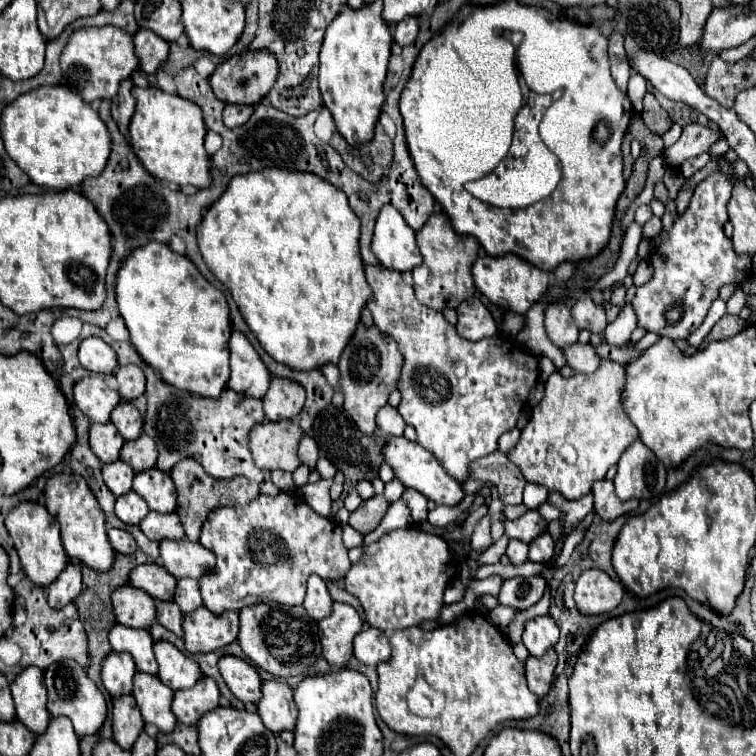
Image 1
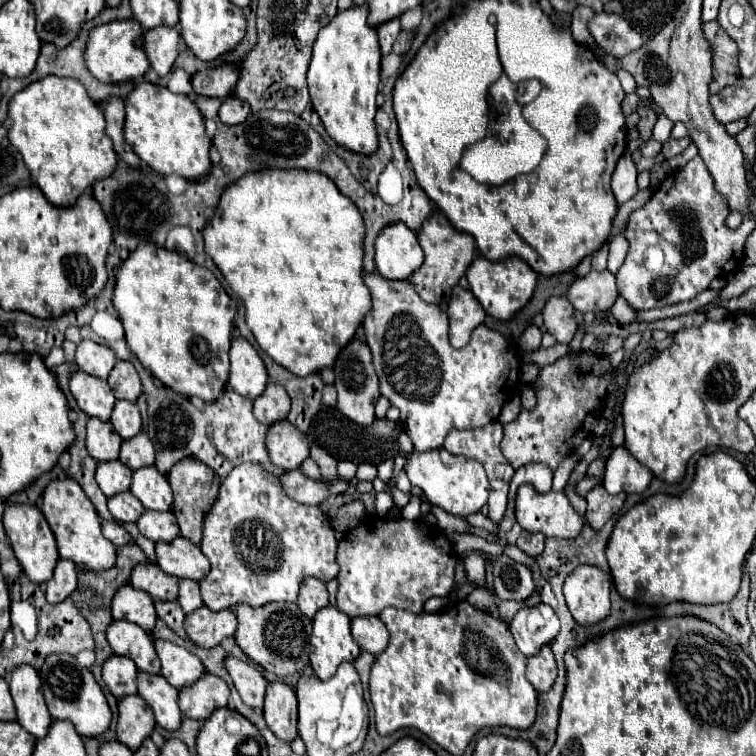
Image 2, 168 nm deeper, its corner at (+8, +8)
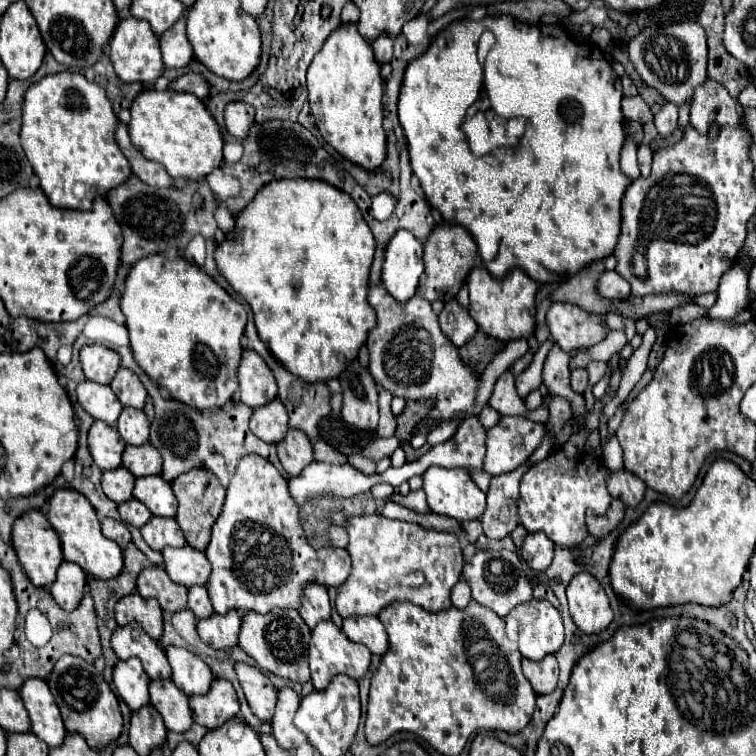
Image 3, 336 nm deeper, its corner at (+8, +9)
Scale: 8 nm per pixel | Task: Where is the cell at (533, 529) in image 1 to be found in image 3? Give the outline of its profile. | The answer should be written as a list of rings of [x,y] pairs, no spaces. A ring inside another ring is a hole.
[[[552,447],[548,457],[534,463],[520,481],[518,493],[518,517],[528,533],[542,531],[560,547],[576,547],[586,535],[586,511],[592,509],[596,515],[604,515],[612,497],[606,489],[606,475],[610,469],[600,457],[592,459],[586,451],[576,457],[568,457],[560,447]]]

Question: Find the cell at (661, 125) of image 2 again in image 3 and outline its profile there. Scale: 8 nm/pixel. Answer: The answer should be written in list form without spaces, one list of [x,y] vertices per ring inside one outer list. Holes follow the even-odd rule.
[[[624,95],[622,97],[622,111],[624,111],[624,117],[630,119],[630,121],[652,123],[652,117],[654,117],[654,115],[650,115],[648,105],[646,105],[646,101],[640,95],[634,95],[634,97]]]

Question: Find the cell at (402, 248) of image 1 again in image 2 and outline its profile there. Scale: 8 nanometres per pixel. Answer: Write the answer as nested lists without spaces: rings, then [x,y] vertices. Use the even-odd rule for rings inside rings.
[[[394,222],[380,230],[374,250],[376,270],[390,280],[406,280],[424,262],[418,238],[404,222]]]

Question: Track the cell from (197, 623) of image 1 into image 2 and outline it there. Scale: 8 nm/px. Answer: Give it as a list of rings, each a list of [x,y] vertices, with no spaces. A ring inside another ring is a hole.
[[[200,606],[192,614],[186,616],[184,628],[188,638],[202,646],[202,648],[214,648],[224,638],[234,636],[236,632],[236,614],[232,610],[208,610],[206,606]]]

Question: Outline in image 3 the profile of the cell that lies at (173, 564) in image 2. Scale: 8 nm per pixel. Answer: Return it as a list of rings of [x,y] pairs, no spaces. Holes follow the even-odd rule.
[[[186,545],[180,549],[166,547],[162,555],[164,555],[164,569],[172,577],[172,581],[186,587],[204,585],[208,581],[212,569],[202,551],[196,551],[190,545]]]

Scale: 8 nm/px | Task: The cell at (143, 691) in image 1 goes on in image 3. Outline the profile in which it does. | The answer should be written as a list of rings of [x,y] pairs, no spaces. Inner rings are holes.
[[[170,679],[150,681],[150,703],[162,715],[168,731],[184,733],[192,725],[188,695],[182,693]]]

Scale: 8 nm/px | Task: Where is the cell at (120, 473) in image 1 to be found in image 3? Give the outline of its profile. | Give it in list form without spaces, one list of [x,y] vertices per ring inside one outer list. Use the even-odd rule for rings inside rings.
[[[124,467],[106,471],[102,475],[102,489],[114,503],[124,503],[132,499],[132,485],[134,485],[134,475]]]

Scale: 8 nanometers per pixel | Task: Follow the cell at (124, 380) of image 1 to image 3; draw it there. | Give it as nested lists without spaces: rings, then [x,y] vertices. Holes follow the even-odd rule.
[[[120,367],[116,377],[110,383],[112,391],[116,393],[116,397],[120,399],[120,403],[124,407],[134,407],[134,409],[142,409],[146,403],[146,389],[144,385],[138,381],[138,375],[132,373],[126,367]]]

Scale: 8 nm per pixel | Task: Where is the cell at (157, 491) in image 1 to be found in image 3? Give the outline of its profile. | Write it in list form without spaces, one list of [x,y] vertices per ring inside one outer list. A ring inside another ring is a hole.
[[[160,475],[138,477],[136,487],[134,487],[134,497],[142,501],[154,515],[160,515],[160,517],[176,515],[178,501],[172,493],[170,483],[164,481]]]

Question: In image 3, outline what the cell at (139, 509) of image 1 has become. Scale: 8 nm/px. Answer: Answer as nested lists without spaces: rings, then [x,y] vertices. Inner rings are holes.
[[[130,499],[130,501],[120,503],[120,505],[118,505],[118,511],[120,511],[120,517],[122,517],[124,523],[134,525],[134,527],[138,527],[138,529],[144,527],[144,525],[150,521],[150,517],[152,517],[150,509],[144,507],[144,503],[140,503],[138,499]]]

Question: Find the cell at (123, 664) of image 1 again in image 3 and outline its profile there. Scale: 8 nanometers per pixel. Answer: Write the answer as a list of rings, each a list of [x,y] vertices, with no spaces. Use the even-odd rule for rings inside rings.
[[[136,657],[116,663],[114,687],[132,711],[138,711],[146,703],[150,703],[148,683],[150,683],[150,677],[146,675],[146,671],[142,669],[142,663]]]

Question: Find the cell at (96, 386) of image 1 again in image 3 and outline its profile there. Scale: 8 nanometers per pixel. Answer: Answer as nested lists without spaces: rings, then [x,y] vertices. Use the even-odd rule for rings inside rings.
[[[82,381],[76,389],[80,405],[94,417],[108,425],[116,425],[118,415],[122,413],[122,405],[118,397],[112,393],[110,385],[100,385],[94,381]]]

